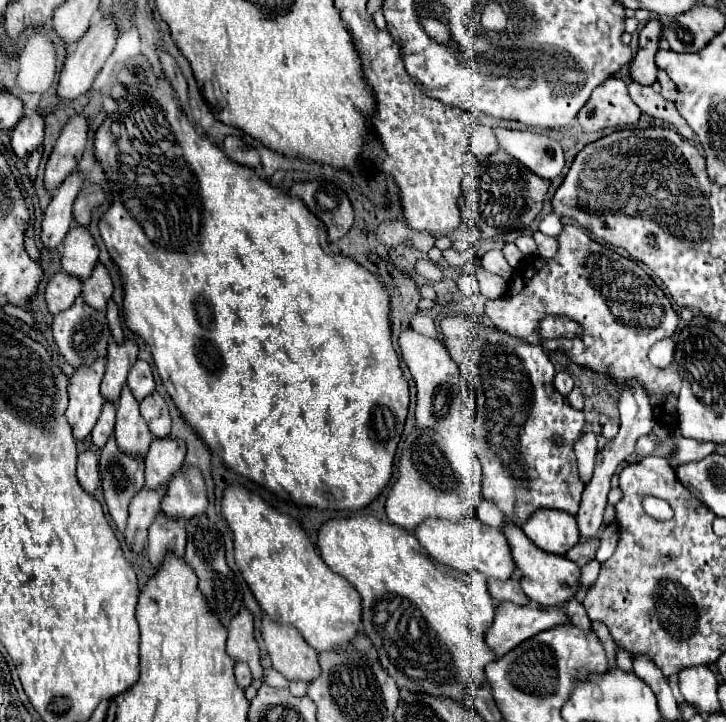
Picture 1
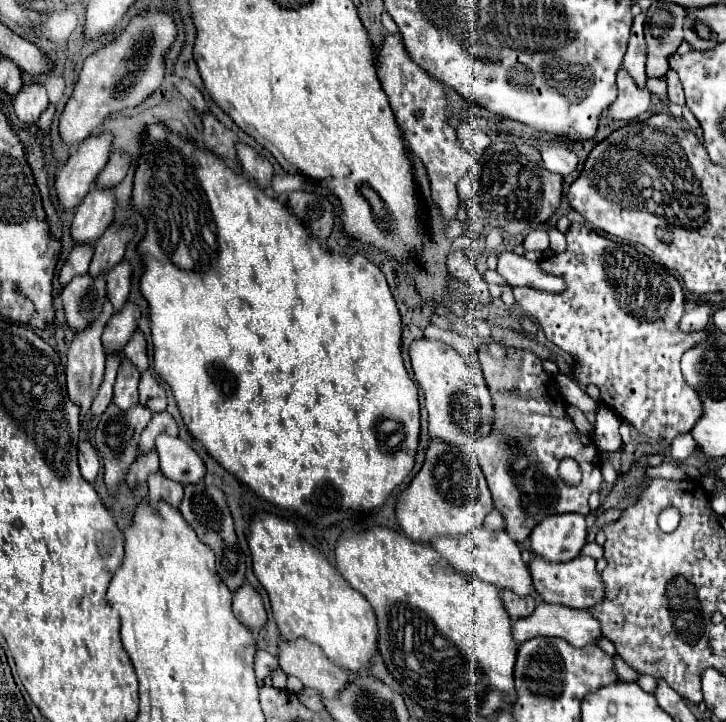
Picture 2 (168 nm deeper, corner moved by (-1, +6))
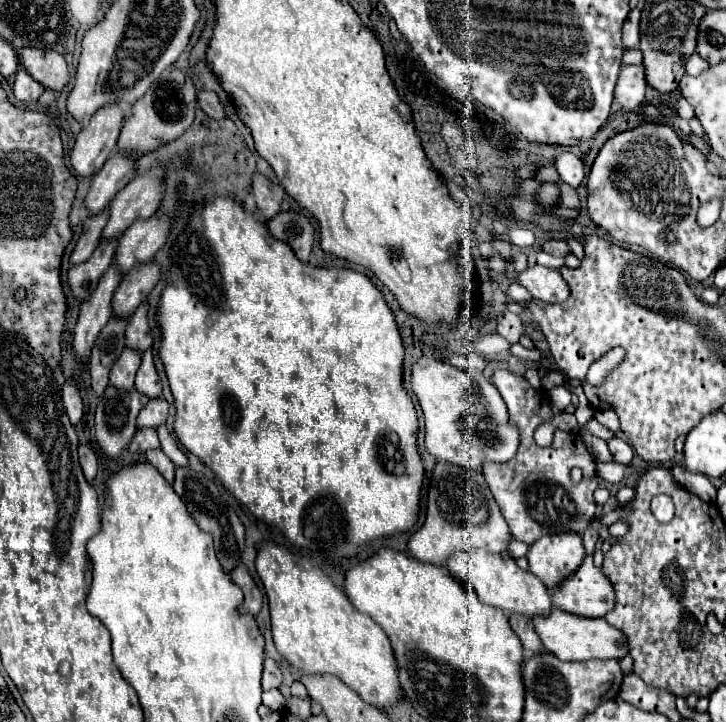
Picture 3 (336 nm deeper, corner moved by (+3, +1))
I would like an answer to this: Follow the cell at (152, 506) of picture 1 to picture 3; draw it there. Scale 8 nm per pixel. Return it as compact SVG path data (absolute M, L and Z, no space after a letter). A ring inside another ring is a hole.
M146 429L146 431L136 431L132 445L130 445L130 453L132 455L142 455L148 449L160 449L160 441L156 435L156 429Z

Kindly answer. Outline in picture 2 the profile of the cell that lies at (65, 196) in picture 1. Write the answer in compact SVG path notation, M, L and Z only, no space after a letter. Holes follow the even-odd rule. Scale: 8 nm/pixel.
M96 132L78 144L76 154L68 158L58 174L56 190L64 208L76 208L94 186L98 174L108 162L112 150L112 132Z

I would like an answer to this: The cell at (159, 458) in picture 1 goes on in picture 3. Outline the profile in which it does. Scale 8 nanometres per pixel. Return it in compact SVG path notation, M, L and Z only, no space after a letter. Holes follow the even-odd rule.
M158 397L158 399L150 399L148 405L140 411L138 415L138 429L156 429L158 425L164 425L166 423L166 417L168 417L168 403Z

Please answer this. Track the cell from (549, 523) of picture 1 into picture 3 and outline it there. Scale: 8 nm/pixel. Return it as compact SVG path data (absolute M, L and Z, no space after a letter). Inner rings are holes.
M554 533L532 543L526 557L530 571L550 589L574 573L584 555L584 543L578 533Z

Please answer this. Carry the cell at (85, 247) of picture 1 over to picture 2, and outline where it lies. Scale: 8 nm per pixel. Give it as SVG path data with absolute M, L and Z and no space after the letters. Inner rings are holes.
M92 188L82 200L82 204L76 208L72 220L72 238L82 244L94 244L102 236L106 226L112 222L116 206L118 202L112 190Z

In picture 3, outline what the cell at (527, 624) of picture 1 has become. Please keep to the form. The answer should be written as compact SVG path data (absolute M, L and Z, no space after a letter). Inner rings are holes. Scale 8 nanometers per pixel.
M552 609L546 617L534 619L534 629L546 651L554 653L562 661L588 661L588 659L622 659L628 653L626 637L616 627L608 625L606 619L590 619Z

